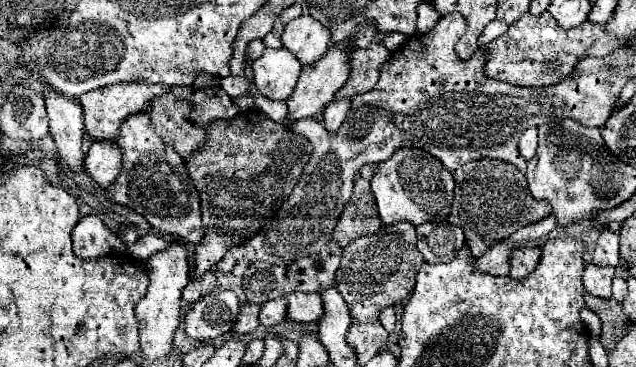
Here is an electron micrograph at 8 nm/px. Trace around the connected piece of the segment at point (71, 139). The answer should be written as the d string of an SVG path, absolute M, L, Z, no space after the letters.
M42 82L42 94L46 100L50 134L54 136L62 164L72 172L84 172L82 106L74 98L68 98L58 90L52 90L46 82Z

